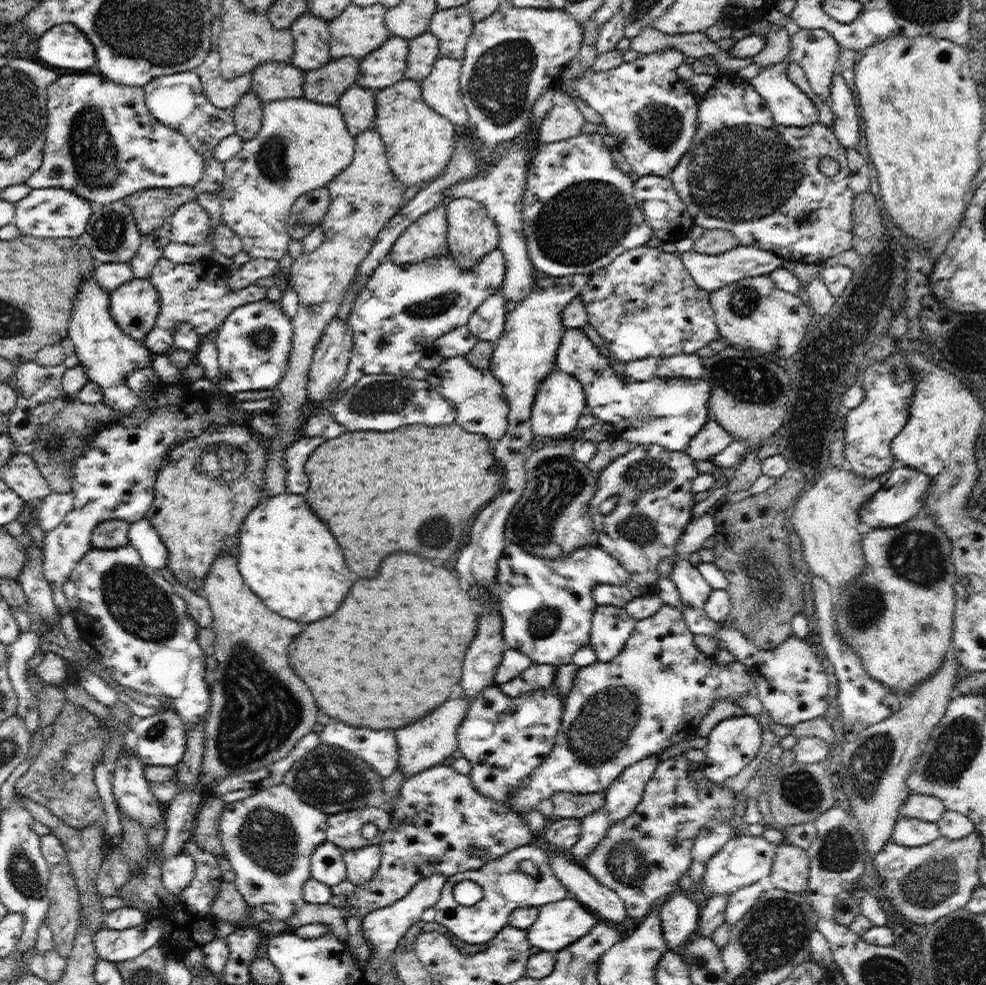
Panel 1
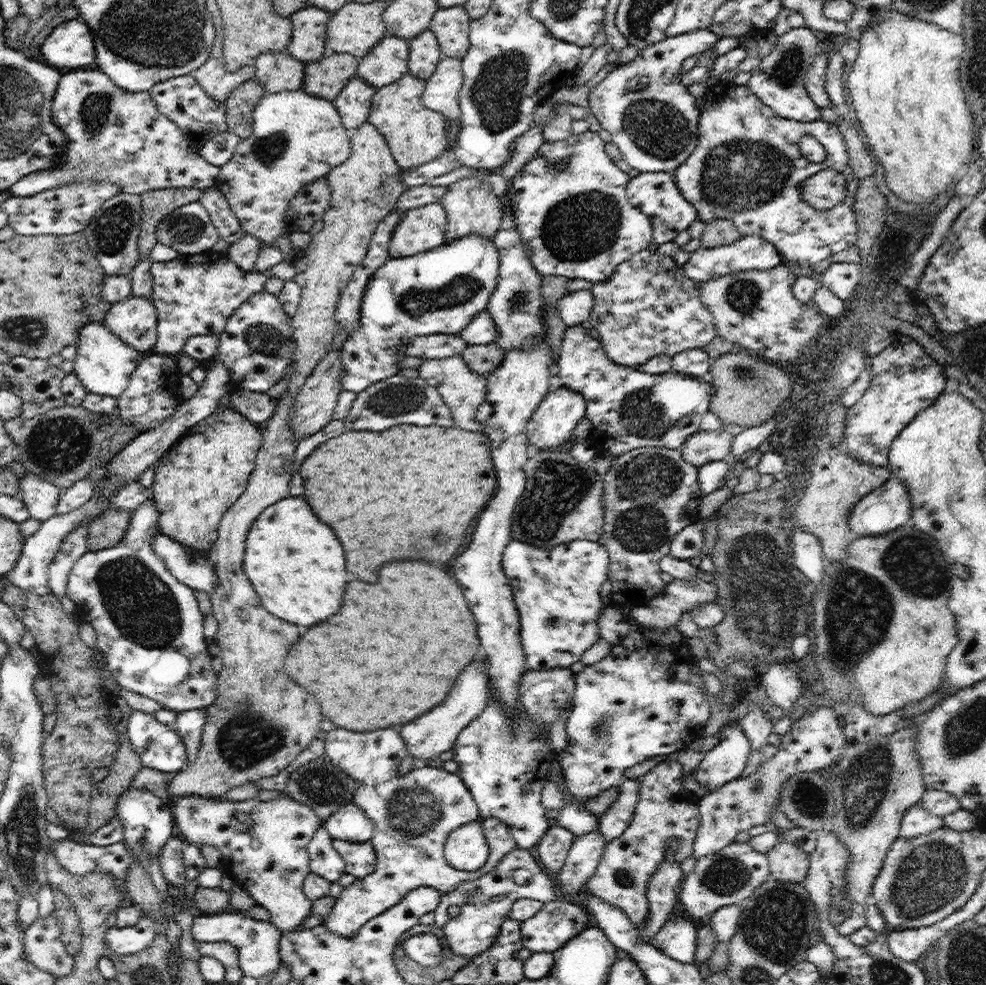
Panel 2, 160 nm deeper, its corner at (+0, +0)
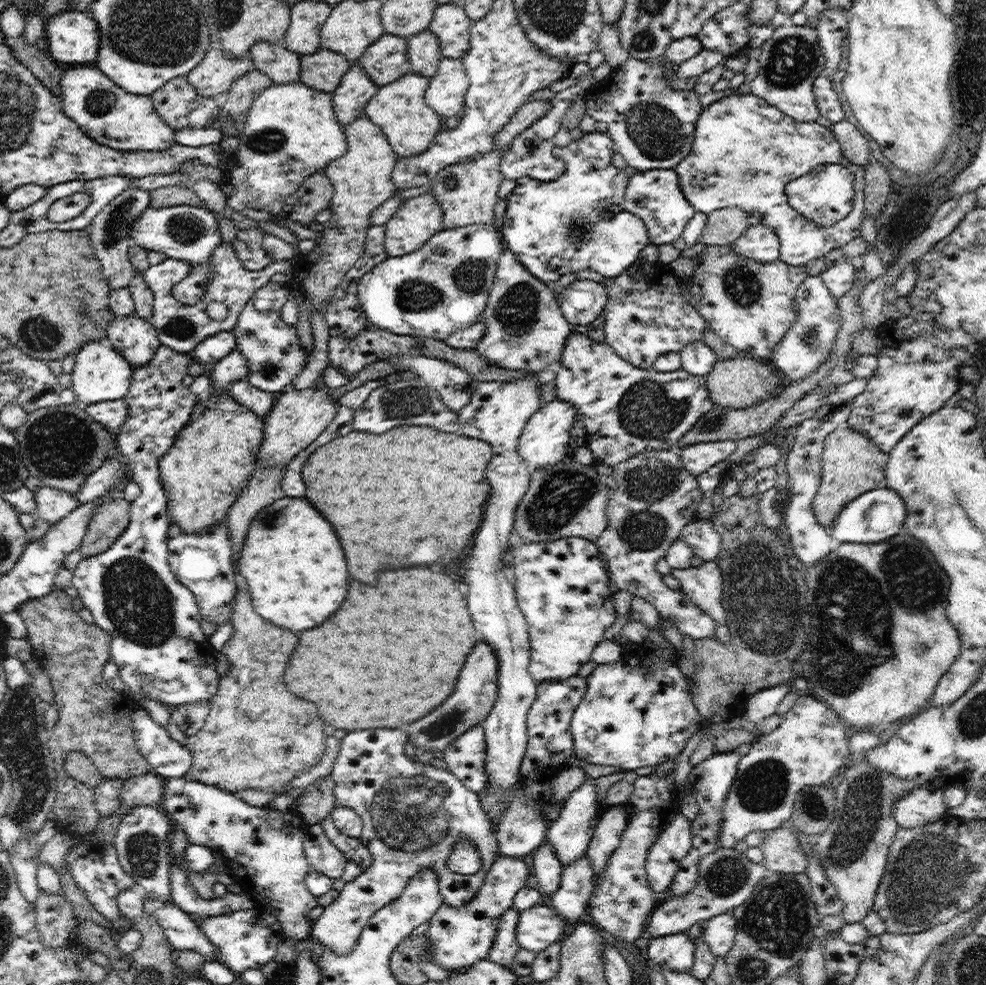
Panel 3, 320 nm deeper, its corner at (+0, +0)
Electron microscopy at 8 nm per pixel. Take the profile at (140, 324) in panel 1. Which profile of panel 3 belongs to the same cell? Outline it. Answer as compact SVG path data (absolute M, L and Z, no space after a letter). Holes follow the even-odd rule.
M136 312L128 317L115 317L107 326L106 338L133 368L150 362L161 345L152 322L138 317Z

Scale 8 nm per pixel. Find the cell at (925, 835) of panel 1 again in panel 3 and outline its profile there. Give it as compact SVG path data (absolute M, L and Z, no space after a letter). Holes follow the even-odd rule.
M920 787L902 797L894 806L893 817L899 828L922 826L946 814L943 801L944 791L940 788Z

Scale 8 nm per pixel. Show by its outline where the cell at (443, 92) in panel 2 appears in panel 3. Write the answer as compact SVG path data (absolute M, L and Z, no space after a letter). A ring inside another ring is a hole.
M443 57L436 74L429 78L425 101L443 119L458 115L468 87L469 78L462 60Z

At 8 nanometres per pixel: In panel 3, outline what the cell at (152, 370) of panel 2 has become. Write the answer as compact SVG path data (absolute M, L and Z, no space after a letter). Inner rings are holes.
M161 344L150 362L134 368L131 386L123 396L128 405L128 418L117 436L116 448L119 454L127 458L132 469L132 480L139 484L141 492L131 502L127 529L108 550L82 558L71 580L71 586L76 588L84 608L90 610L94 624L112 637L110 659L119 666L120 676L129 694L141 694L171 709L181 704L211 699L221 679L215 667L218 651L208 643L208 636L202 633L202 618L194 593L176 578L169 565L170 512L159 469L160 459L176 442L178 433L194 416L200 403L201 397L182 384L190 365L188 353Z

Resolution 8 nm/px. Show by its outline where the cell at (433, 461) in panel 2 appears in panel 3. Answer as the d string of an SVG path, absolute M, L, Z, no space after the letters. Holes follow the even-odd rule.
M400 426L384 434L350 432L328 442L308 457L302 476L306 498L328 518L344 546L350 576L376 584L382 570L420 562L448 564L460 556L482 524L482 510L490 498L484 470L492 455L492 445L477 438L444 434L428 426Z

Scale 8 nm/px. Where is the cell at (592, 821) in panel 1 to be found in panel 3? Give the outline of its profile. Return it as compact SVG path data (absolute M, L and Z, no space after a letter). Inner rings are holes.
M585 854L582 859L578 861L572 861L570 865L564 867L564 871L561 877L561 883L558 890L551 897L550 902L552 902L551 907L560 915L567 918L565 920L566 930L570 931L571 928L577 924L578 918L587 912L588 901L590 895L592 894L594 886L594 869L588 861L588 855Z

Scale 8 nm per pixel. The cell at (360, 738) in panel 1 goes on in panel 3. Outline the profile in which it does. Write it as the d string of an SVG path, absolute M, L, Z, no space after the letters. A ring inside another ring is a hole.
M392 728L350 732L344 736L338 759L332 767L331 778L334 781L336 806L355 810L363 820L359 839L374 859L372 866L360 877L347 882L339 892L339 897L332 904L323 907L324 911L320 917L312 922L309 936L319 940L328 950L344 956L350 954L359 944L361 929L367 925L369 918L396 900L403 893L409 878L416 876L420 870L426 868L434 870L439 878L443 902L449 904L450 908L460 908L476 898L492 864L500 856L496 830L493 830L490 817L482 811L479 796L447 769L434 768L423 756L417 759L408 758L405 751L406 740L408 736L402 730L392 730ZM459 838L469 838L479 850L482 866L477 875L457 875L451 872L446 864Z

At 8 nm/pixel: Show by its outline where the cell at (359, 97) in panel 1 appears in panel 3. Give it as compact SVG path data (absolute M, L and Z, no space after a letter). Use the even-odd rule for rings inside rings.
M358 62L353 63L332 93L334 112L340 124L346 127L364 115L364 107L379 87Z

